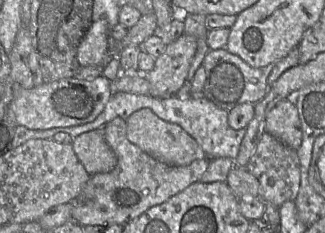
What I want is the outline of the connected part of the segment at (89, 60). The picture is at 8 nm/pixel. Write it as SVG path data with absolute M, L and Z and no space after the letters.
M100 18L91 23L82 38L77 50L77 60L81 67L105 66L111 57L108 22L106 18Z

